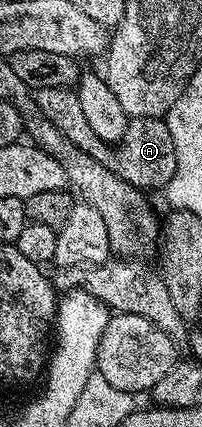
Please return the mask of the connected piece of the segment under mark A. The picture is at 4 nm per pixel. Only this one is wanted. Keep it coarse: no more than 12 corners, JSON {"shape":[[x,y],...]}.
{"shape":[[41,88],[38,115],[135,188],[177,170],[163,118],[134,118],[118,146],[93,134],[78,91]]}

